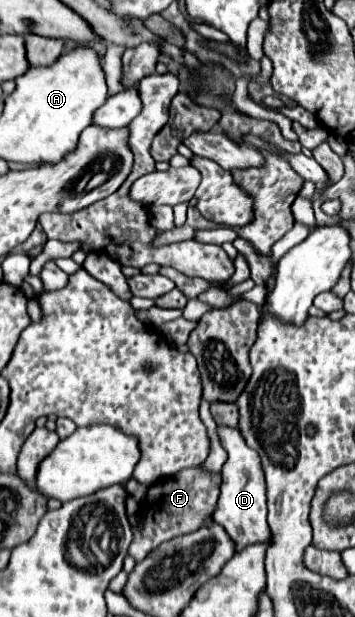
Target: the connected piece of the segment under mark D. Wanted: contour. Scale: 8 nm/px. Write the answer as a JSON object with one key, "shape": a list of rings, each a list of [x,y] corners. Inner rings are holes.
{"shape":[[[220,426],[218,436],[228,452],[228,462],[222,468],[222,494],[218,500],[218,510],[214,512],[214,520],[236,542],[236,550],[242,550],[248,544],[266,542],[270,538],[270,528],[266,524],[266,482],[258,454],[246,446],[238,430]]]}

